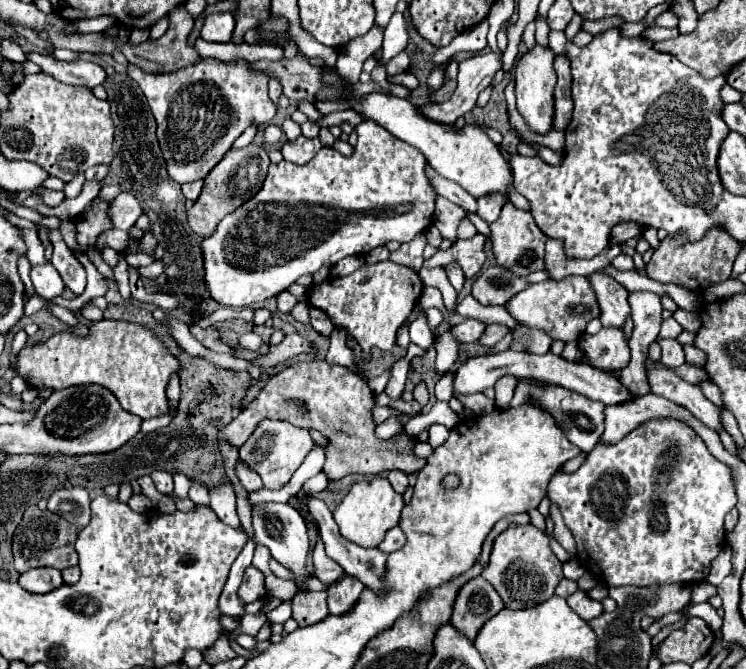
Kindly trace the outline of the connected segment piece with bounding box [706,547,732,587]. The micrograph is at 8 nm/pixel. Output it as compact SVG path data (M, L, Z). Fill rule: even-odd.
M724 547L722 551L720 551L720 555L712 561L712 567L710 567L710 575L706 577L706 581L708 583L712 583L712 585L720 585L722 583L722 579L730 573L730 547Z

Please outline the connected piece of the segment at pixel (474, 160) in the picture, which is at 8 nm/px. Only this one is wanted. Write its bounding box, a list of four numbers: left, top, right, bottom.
[316,67,512,199]

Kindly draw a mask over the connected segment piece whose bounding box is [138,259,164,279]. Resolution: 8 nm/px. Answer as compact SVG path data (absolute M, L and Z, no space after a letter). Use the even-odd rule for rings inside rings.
M158 259L158 261L154 261L152 265L140 267L138 271L140 271L140 275L142 275L142 277L148 277L148 279L156 279L156 277L160 277L160 275L162 275L164 267L162 267L162 261Z

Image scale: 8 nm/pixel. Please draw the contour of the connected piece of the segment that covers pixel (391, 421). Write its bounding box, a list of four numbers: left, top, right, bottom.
[375,416,402,440]

